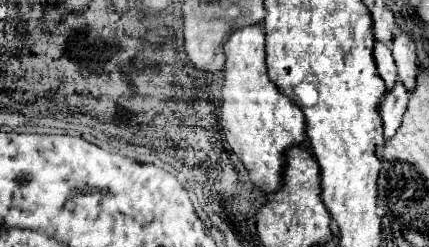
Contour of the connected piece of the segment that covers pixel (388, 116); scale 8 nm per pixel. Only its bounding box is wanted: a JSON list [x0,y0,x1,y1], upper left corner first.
[380,81,410,139]

